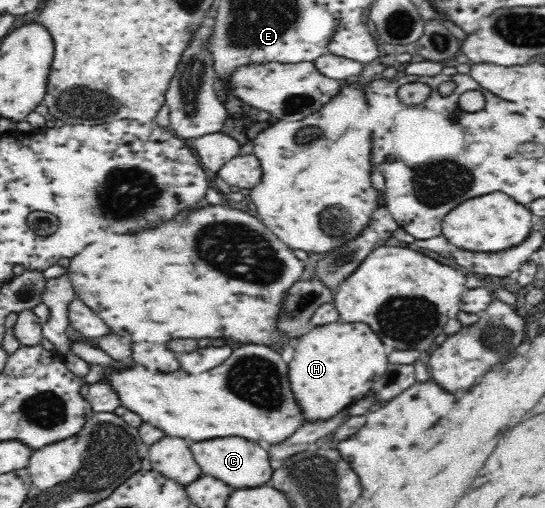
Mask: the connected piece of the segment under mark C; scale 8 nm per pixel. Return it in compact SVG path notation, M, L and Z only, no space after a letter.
M225 438L206 440L203 443L190 442L194 460L200 466L204 475L219 480L232 488L258 488L270 482L274 475L271 456L268 448L260 448L258 444L252 444L248 440L240 438Z

